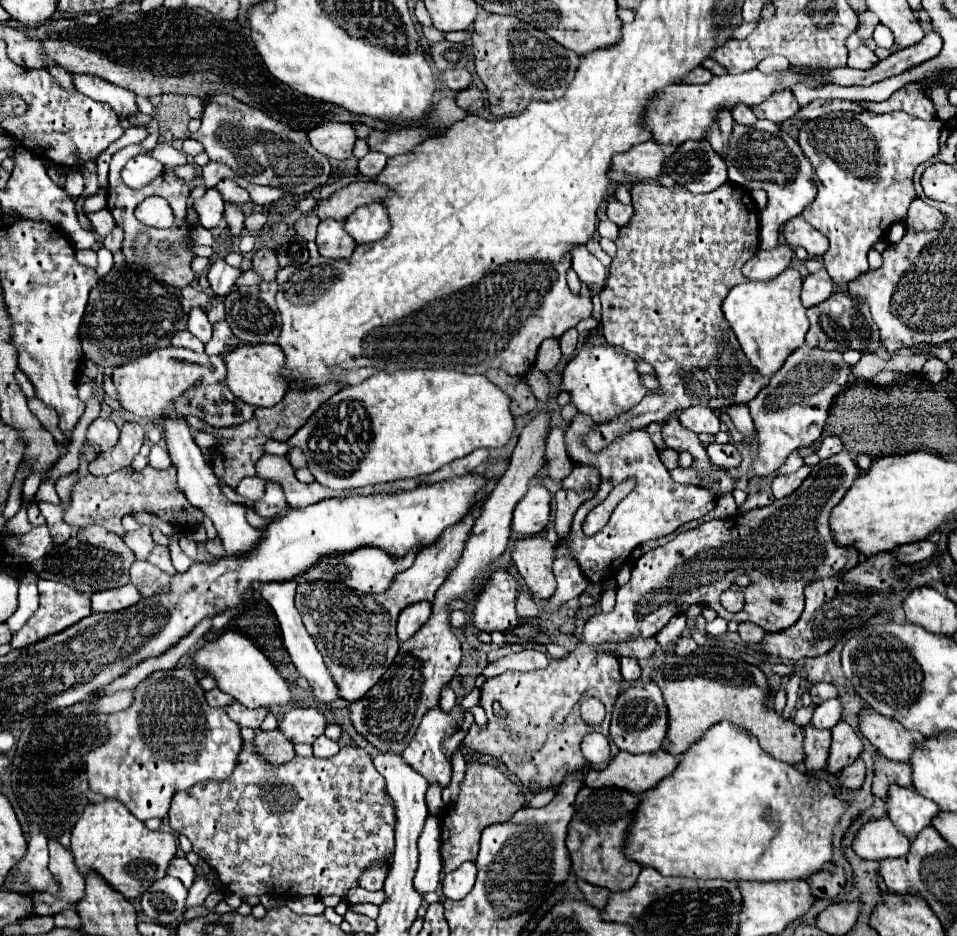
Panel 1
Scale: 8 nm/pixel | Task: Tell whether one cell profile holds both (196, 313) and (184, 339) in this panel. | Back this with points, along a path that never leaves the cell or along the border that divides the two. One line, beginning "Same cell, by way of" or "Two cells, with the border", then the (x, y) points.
Two cells, with the border (187, 329), (191, 331), (191, 334), (193, 336), (196, 336), (202, 343), (204, 343)

